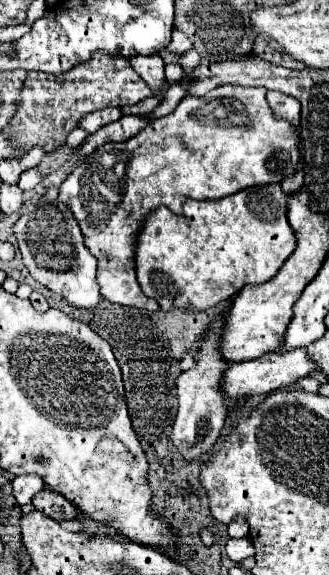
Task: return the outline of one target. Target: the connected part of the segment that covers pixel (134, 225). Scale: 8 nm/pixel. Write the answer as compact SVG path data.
M220 86L210 90L204 98L184 96L184 100L174 108L172 114L156 118L138 136L120 144L128 152L128 164L124 170L118 166L118 144L108 142L96 148L84 164L80 164L60 186L60 200L72 210L84 234L84 246L98 260L98 286L100 296L122 304L144 310L158 310L158 302L150 300L140 292L136 280L136 242L144 218L160 206L170 208L174 214L182 214L182 204L186 198L192 200L214 200L228 194L240 192L248 186L274 184L284 176L292 176L298 164L298 132L286 120L276 120L266 102L264 88L246 86Z

